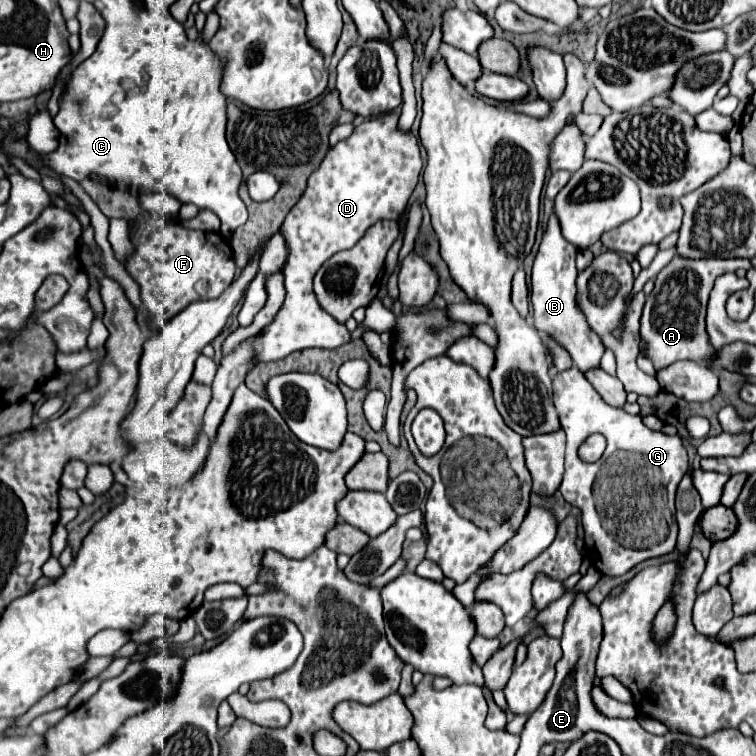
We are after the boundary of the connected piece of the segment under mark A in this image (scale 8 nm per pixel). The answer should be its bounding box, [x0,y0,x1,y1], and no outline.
[641,256,751,370]

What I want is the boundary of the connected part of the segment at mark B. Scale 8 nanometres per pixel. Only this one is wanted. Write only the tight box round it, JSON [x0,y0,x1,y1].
[531,216,603,372]

